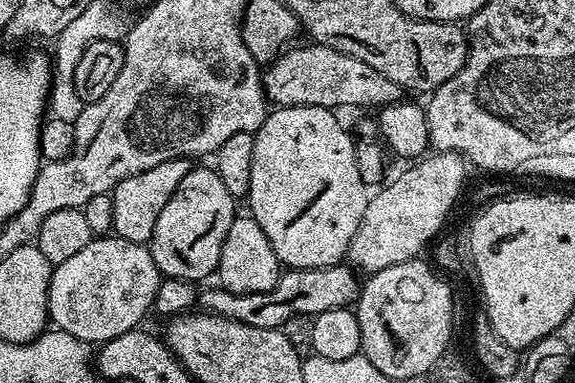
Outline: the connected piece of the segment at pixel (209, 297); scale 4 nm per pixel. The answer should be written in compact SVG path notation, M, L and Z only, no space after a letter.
M349 265L335 267L299 267L286 270L278 277L276 285L267 293L231 293L224 289L202 290L199 303L206 312L222 315L256 327L284 328L286 321L296 315L315 316L327 313L327 309L339 309L356 304L361 293L362 280Z

